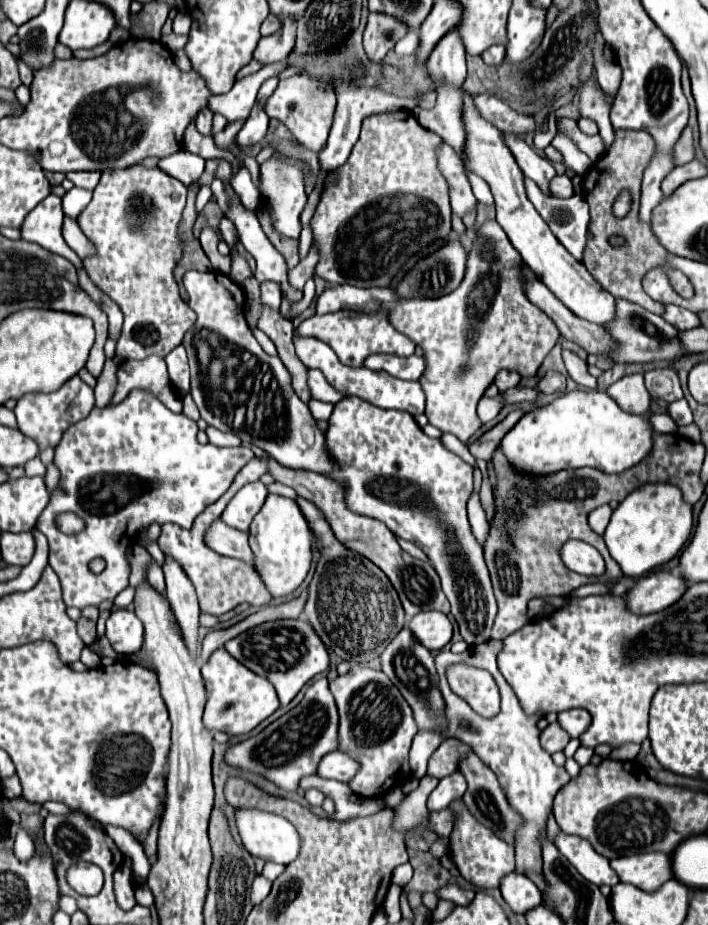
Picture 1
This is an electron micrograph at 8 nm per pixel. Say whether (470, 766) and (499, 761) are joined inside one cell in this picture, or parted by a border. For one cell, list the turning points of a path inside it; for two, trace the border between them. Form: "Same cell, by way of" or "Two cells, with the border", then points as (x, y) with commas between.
Two cells, with the border (471, 751), (474, 751), (474, 754), (488, 768), (492, 769), (492, 772), (499, 780), (500, 788), (504, 791), (505, 797), (508, 800)

